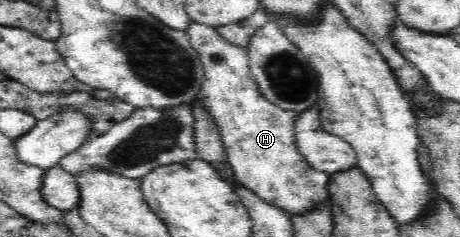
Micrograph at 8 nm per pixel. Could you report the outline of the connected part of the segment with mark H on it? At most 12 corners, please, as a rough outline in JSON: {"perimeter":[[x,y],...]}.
{"perimeter":[[188,35],[198,96],[246,189],[291,219],[333,206],[298,146],[301,110],[263,95],[248,50]]}

